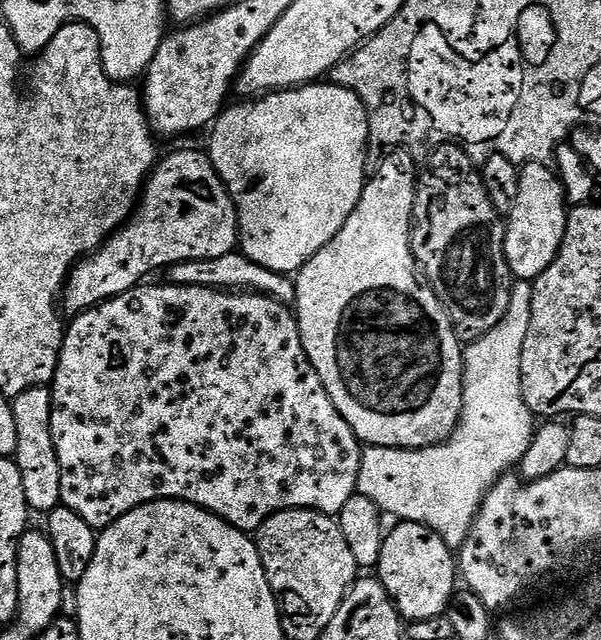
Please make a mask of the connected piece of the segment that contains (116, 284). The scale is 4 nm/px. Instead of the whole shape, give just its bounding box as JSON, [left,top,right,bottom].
[62,150,238,316]

